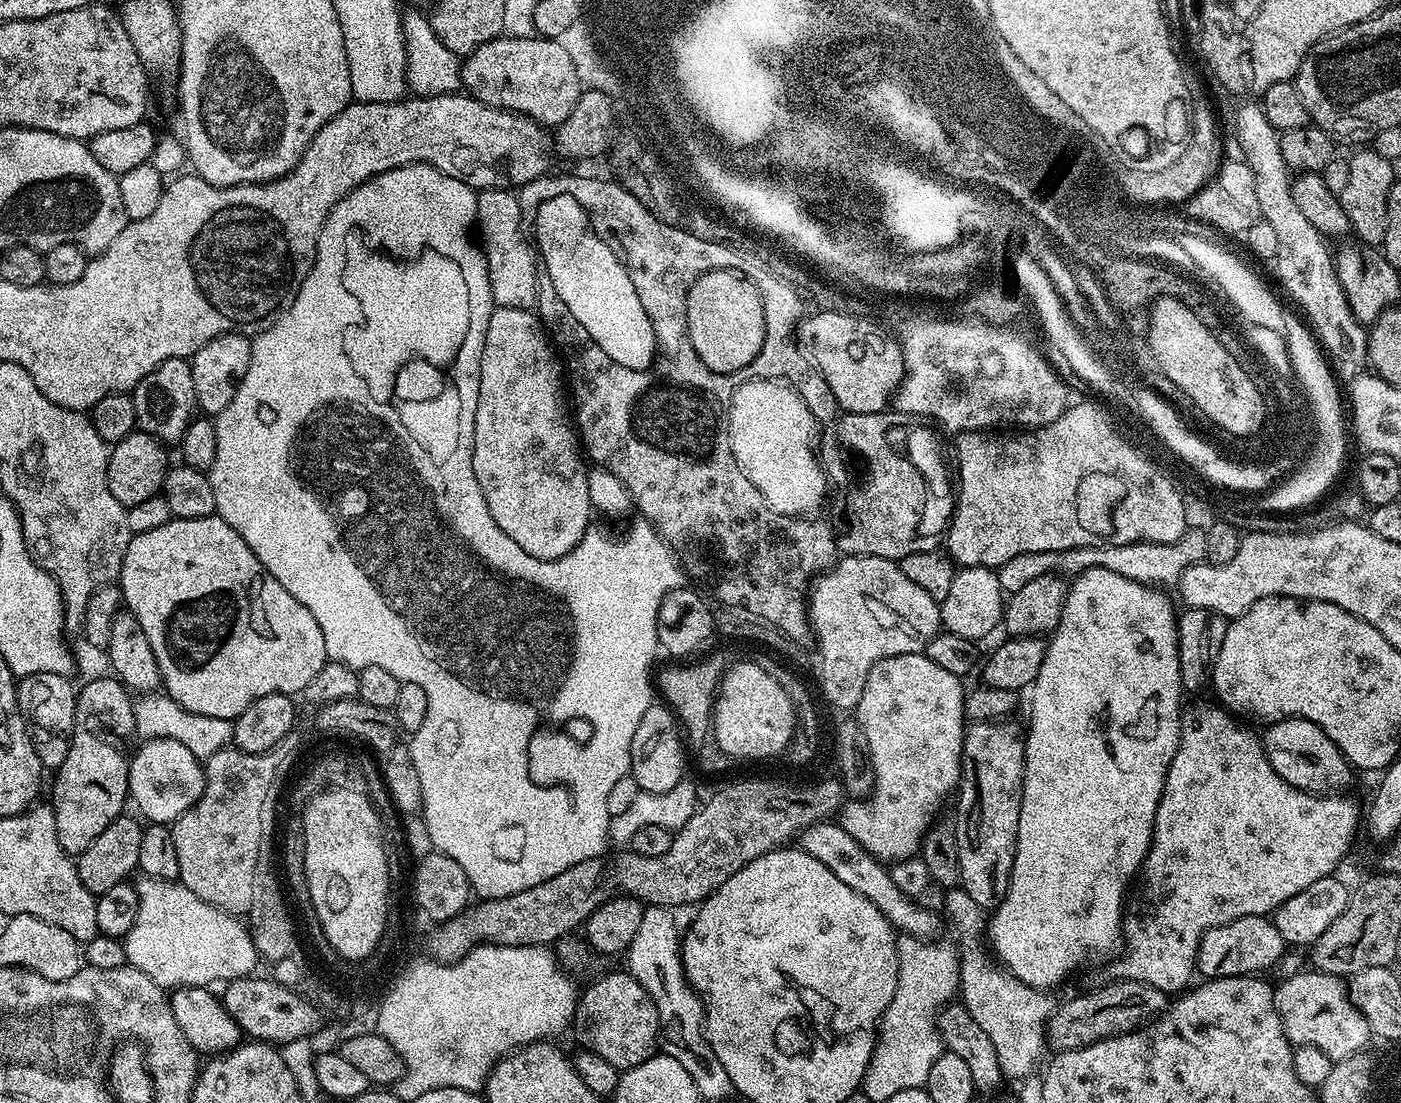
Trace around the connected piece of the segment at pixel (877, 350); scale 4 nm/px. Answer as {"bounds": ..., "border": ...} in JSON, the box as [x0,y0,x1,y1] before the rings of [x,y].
{"bounds":[798,311,904,414],"border":[[[813,311],[803,317],[798,327],[799,343],[829,384],[837,409],[854,414],[885,411],[904,380],[904,355],[899,343],[888,336],[885,329],[859,324],[836,312]]]}

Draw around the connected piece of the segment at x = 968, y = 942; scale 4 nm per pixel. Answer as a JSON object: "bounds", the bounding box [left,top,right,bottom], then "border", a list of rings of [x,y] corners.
{"bounds":[944,886,1056,1080],"border":[[[959,886],[949,887],[944,896],[944,910],[948,913],[948,920],[953,932],[958,938],[956,941],[960,960],[960,983],[958,996],[964,1008],[970,1011],[970,1016],[974,1022],[981,1026],[990,1037],[990,1042],[994,1045],[994,1050],[998,1053],[998,1062],[1005,1077],[1009,1079],[1021,1080],[1032,1073],[1036,1067],[1045,1059],[1044,1052],[1047,1049],[1047,1023],[1052,1017],[1052,1012],[1056,1005],[1047,991],[1034,988],[1028,983],[1021,982],[1015,975],[1007,969],[1000,967],[991,956],[986,943],[987,915],[986,910],[978,906],[978,902],[970,897],[970,894]]]}

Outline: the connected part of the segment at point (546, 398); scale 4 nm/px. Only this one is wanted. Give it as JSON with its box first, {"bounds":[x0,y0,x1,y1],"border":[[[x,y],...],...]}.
{"bounds":[472,308,594,560],"border":[[[496,308],[492,313],[488,329],[486,330],[486,342],[482,350],[482,362],[480,363],[480,389],[478,390],[478,410],[474,418],[474,446],[472,447],[472,461],[474,462],[474,474],[478,478],[478,486],[482,486],[482,494],[486,498],[486,506],[490,508],[490,514],[494,516],[494,522],[526,550],[534,558],[543,560],[557,560],[574,550],[578,542],[590,530],[588,524],[594,517],[594,509],[590,500],[590,487],[587,485],[589,469],[584,468],[586,463],[585,453],[582,451],[581,439],[574,427],[573,417],[570,415],[570,404],[564,401],[566,396],[566,372],[562,367],[561,357],[550,339],[544,321],[535,311],[526,308]]]}

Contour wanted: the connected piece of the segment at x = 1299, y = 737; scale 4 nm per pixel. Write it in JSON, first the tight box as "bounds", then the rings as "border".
{"bounds":[1263,716,1354,794],"border":[[[1288,716],[1284,720],[1273,720],[1267,725],[1268,733],[1263,733],[1264,752],[1268,755],[1270,766],[1290,786],[1303,792],[1317,794],[1336,794],[1352,780],[1354,769],[1338,746],[1314,722],[1301,716]]]}

